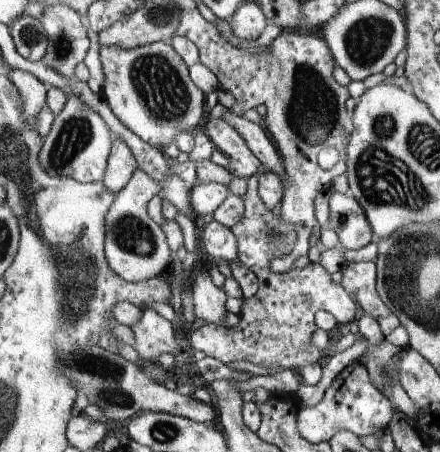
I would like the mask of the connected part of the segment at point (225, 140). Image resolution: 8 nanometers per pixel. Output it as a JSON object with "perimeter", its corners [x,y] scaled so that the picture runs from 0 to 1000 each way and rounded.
{"perimeter":[[[477,261],[468,285],[486,325],[518,347],[518,374],[530,387],[564,396],[593,378],[595,356],[566,330],[552,301],[516,265]]]}

